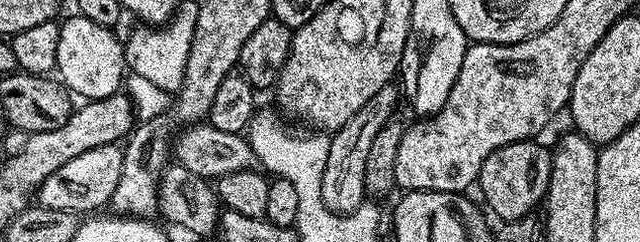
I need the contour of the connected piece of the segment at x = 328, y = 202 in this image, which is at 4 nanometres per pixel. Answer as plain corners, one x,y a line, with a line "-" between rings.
395,84
382,87
366,107
354,115
344,126
335,130
330,137
330,155
326,159
326,171
322,175
322,203
331,213
346,214
354,211
366,200
364,191
364,172
366,171
366,155
370,155
370,143
378,131
388,121
393,120
398,101
398,89

